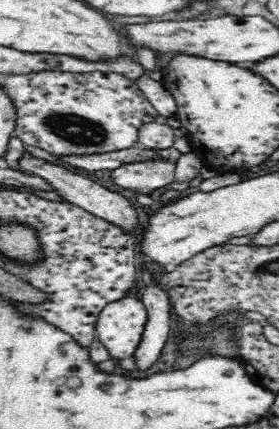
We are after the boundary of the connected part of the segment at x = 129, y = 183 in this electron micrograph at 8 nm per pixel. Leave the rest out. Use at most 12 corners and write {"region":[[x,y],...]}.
{"region":[[153,150],[159,159],[111,170],[119,187],[150,194],[173,183],[182,153]]}

